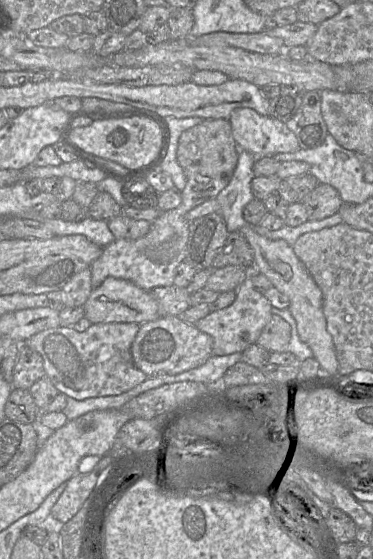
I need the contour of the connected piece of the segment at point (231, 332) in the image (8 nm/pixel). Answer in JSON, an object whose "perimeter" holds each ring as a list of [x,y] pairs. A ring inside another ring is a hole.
{"perimeter":[[[253,263],[252,267],[247,270],[249,270],[249,276],[236,290],[234,302],[224,309],[210,312],[195,324],[197,329],[213,338],[212,355],[242,353],[247,347],[257,342],[264,327],[271,319],[273,306],[263,294],[253,287],[252,276],[259,273],[255,264]]]}

